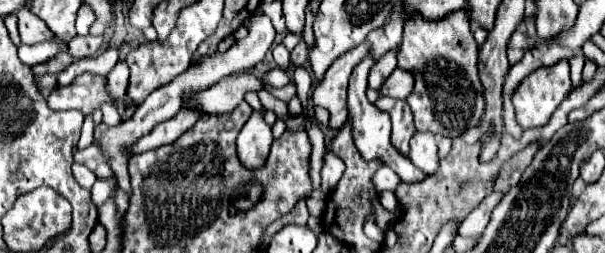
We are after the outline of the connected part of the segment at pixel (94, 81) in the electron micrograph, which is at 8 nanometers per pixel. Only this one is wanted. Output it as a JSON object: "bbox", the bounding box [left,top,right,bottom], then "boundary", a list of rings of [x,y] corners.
{"bbox":[47,72,111,114],"boundary":[[[91,72],[77,76],[65,88],[57,86],[47,98],[49,108],[53,110],[79,108],[83,114],[91,114],[105,100],[111,100],[111,96],[105,92],[105,76],[97,76]]]}

